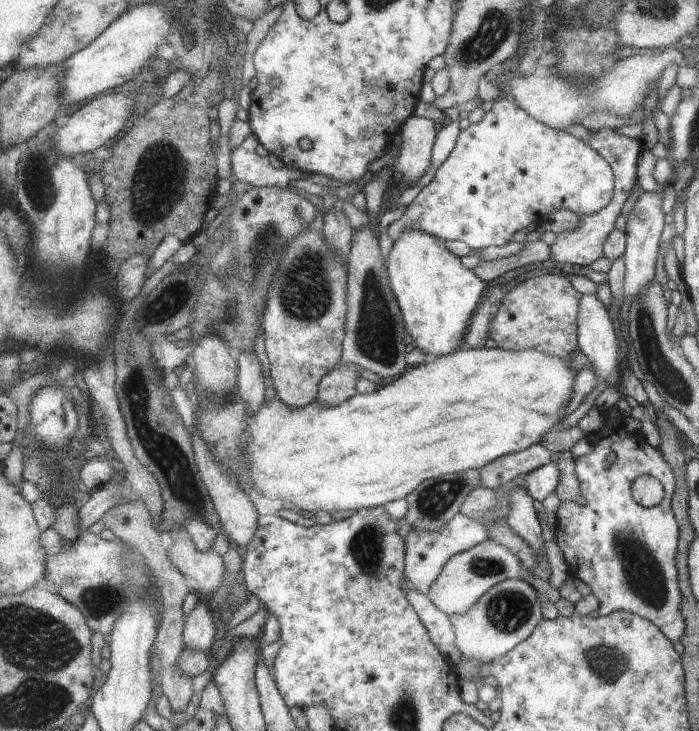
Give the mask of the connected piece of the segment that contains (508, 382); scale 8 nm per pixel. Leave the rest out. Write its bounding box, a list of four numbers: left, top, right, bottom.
[182,348,576,515]

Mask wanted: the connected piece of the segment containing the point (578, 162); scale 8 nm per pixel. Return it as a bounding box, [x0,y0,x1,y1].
[387,95,615,250]

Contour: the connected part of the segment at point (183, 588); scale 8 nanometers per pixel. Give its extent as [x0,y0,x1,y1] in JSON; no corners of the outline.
[102,499,196,712]

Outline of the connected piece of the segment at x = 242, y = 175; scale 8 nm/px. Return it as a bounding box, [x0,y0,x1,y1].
[232,133,308,188]

